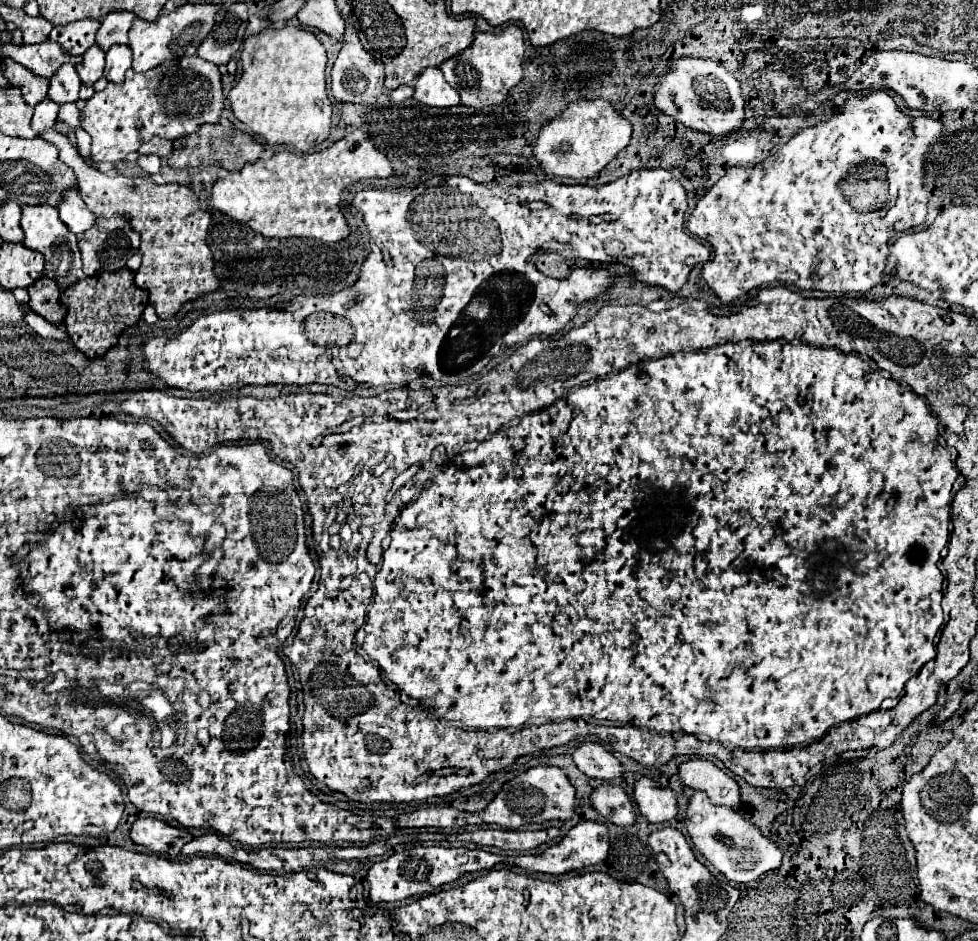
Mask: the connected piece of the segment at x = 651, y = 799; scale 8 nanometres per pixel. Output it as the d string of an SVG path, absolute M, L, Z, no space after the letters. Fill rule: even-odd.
M640 777L634 785L634 799L640 807L640 813L650 823L672 821L678 815L678 803L672 789L658 787L652 779Z

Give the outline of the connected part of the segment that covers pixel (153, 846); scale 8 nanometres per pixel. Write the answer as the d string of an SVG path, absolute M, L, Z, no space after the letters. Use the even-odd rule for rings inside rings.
M138 817L132 825L132 841L162 855L176 857L182 851L182 847L192 839L194 835L188 829L172 827L166 821L154 817Z

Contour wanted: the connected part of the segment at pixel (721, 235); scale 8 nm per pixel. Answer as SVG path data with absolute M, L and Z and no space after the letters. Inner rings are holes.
M872 91L872 93L862 93L862 97L852 97L846 101L844 109L838 115L832 115L828 121L820 121L814 127L808 127L800 133L796 133L776 155L776 159L768 159L762 165L756 165L752 169L742 169L742 167L732 167L728 169L728 173L704 195L704 199L698 201L696 209L692 211L690 219L688 219L688 229L690 233L694 233L696 237L708 241L712 245L712 261L704 263L702 269L702 279L716 291L716 295L728 303L732 299L738 299L740 295L756 289L756 287L764 287L764 285L774 285L777 281L781 280L781 284L786 283L786 272L796 271L800 275L800 279L793 283L798 289L820 289L820 291L834 291L834 293L848 293L848 291L860 291L866 293L872 287L876 287L882 281L882 273L886 267L887 257L894 256L890 253L890 245L898 239L900 233L906 231L914 231L917 227L924 223L928 214L928 193L924 189L924 175L926 159L924 155L928 153L932 141L936 141L938 137L942 137L944 127L940 121L930 119L930 117L908 117L904 115L894 99L884 93L884 91ZM828 257L834 263L832 271L814 271L816 263L820 259Z

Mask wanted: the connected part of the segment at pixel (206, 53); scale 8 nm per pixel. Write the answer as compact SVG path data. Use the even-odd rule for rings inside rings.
M234 3L230 5L228 11L218 11L212 35L208 35L200 43L196 55L216 65L228 65L228 61L242 47L246 25L248 25L248 7L244 3Z

